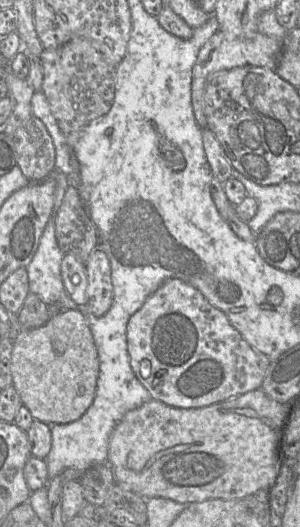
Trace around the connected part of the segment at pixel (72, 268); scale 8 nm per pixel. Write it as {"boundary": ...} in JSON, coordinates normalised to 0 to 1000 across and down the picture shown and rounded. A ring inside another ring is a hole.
{"boundary":[[[213,482],[203,495],[203,528],[237,567],[263,581],[287,581],[290,522],[283,499],[240,482]]]}

